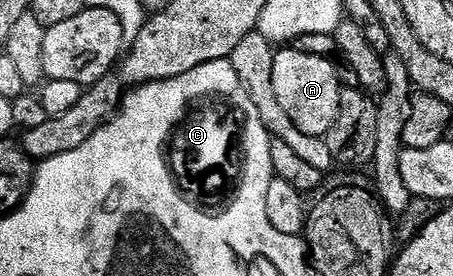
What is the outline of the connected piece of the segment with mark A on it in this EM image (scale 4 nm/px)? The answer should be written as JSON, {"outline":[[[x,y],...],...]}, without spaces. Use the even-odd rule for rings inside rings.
{"outline":[[[294,48],[276,49],[273,60],[273,96],[281,106],[281,112],[293,122],[305,136],[323,138],[333,128],[333,120],[339,115],[341,85],[339,74],[330,57],[306,54]]]}

